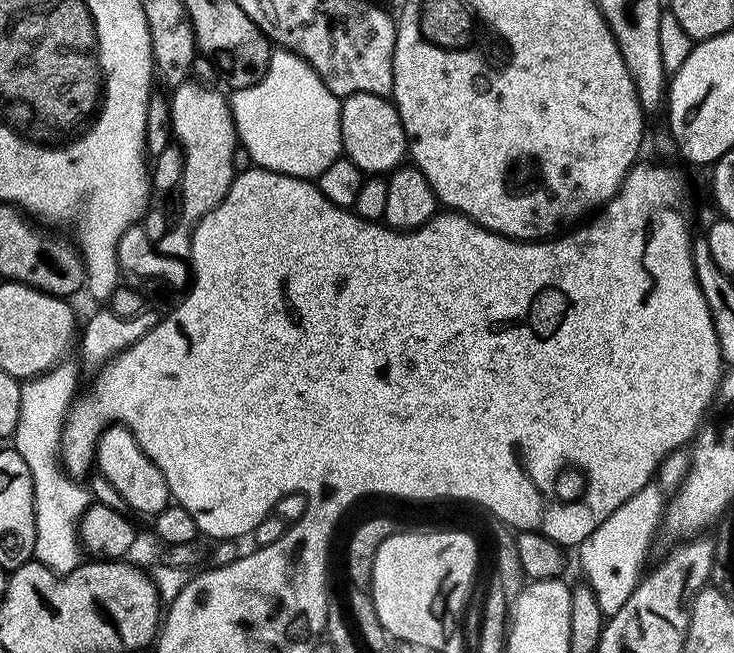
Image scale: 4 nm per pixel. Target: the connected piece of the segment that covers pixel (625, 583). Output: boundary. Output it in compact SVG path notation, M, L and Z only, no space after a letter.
M657 481L647 483L646 486L634 494L634 498L626 498L614 514L590 534L578 546L580 552L580 568L584 571L583 578L596 595L598 606L604 617L618 614L618 610L630 598L636 589L638 575L636 576L636 540L652 540L662 528L662 521L666 509L666 493Z

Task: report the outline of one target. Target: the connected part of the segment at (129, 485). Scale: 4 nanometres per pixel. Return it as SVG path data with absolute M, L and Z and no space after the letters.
M113 424L99 433L94 464L99 475L104 476L110 485L114 486L114 490L120 495L120 500L133 508L131 509L133 513L155 514L168 507L170 497L166 478L162 478L162 470L154 466L152 459L138 446L134 434L124 425Z

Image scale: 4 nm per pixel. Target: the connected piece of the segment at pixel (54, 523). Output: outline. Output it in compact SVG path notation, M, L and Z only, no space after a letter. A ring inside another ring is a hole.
M65 359L50 371L31 377L21 385L20 414L12 435L12 447L25 459L34 481L34 558L60 575L72 572L82 562L79 518L90 503L89 491L83 485L77 485L79 483L64 471L59 459L64 419L75 401L78 380L82 375L79 363L71 360Z

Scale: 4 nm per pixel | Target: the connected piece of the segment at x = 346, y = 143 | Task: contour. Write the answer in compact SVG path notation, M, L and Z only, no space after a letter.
M350 94L340 102L340 147L354 166L366 174L389 174L405 163L410 149L402 118L389 97L378 94Z

